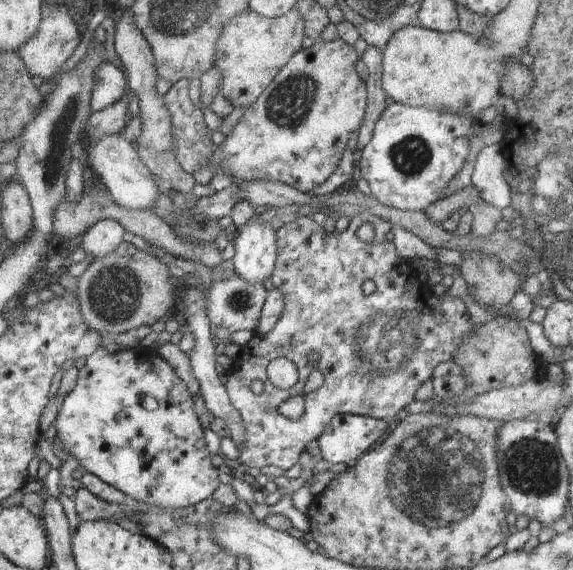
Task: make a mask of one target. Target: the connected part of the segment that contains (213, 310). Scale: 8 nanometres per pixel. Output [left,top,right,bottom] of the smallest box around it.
[206,275,267,333]

